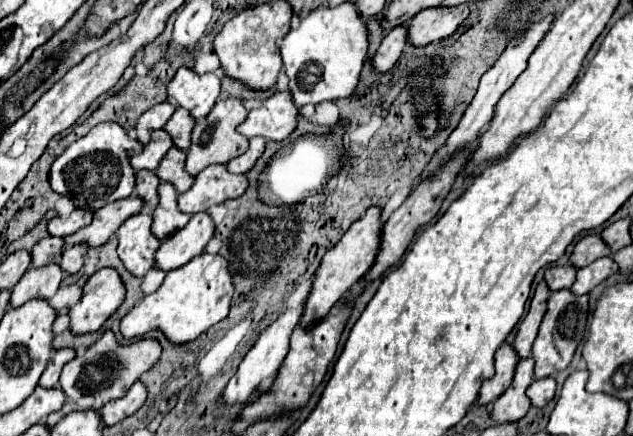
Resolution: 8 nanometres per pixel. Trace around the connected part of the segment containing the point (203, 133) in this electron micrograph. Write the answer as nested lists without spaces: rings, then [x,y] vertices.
[[[225,99],[225,101],[217,101],[213,111],[199,119],[195,129],[193,129],[193,139],[191,139],[191,147],[187,151],[187,165],[185,169],[191,175],[197,175],[199,171],[203,171],[205,167],[213,165],[213,163],[229,163],[231,159],[239,157],[245,153],[245,149],[249,147],[249,139],[241,133],[237,133],[237,125],[241,121],[245,121],[245,117],[249,115],[243,99]]]

